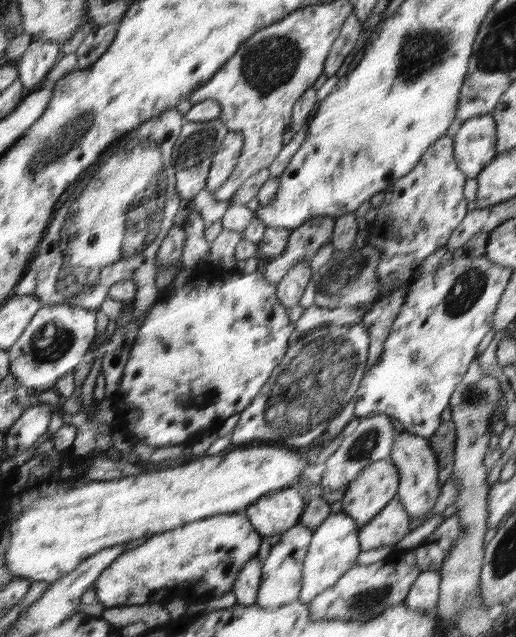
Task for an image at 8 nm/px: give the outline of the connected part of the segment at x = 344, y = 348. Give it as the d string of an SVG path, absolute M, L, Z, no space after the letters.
M360 323L323 327L303 336L294 330L283 362L272 372L250 407L239 414L231 444L241 446L253 440L293 440L299 436L299 446L307 446L315 438L311 432L321 426L325 430L327 422L331 422L355 394L359 380L367 371L369 346L370 333Z

